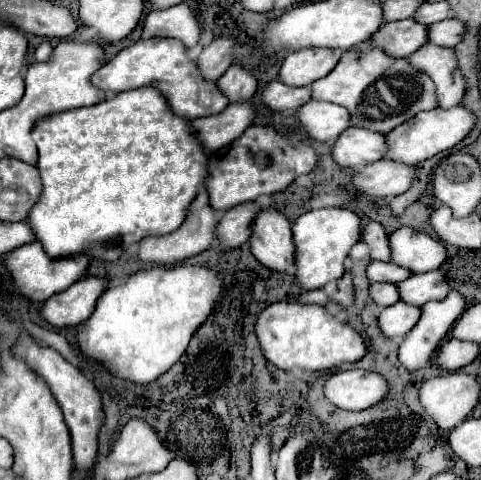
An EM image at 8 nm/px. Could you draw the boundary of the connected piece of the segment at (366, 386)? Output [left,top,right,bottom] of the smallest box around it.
[324,370,388,410]

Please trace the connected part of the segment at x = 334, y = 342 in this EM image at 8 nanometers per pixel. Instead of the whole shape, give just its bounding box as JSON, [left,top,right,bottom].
[256,302,368,370]

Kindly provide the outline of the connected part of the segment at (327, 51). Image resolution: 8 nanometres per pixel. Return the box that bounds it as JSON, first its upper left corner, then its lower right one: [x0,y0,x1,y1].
[280,48,342,86]

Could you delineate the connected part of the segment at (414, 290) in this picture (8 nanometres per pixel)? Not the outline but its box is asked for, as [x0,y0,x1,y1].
[398,270,452,306]

